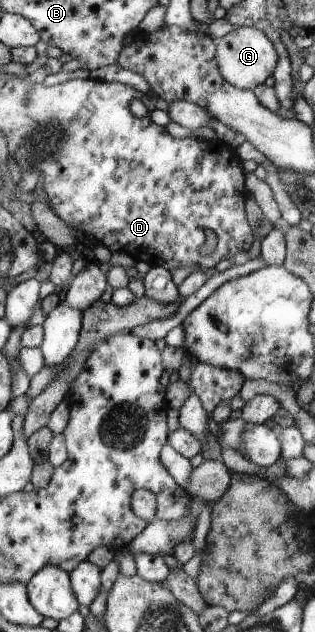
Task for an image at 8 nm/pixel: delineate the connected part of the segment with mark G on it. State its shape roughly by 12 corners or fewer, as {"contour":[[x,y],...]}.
{"contour":[[237,27],[217,43],[222,75],[255,89],[279,55],[264,31]]}

